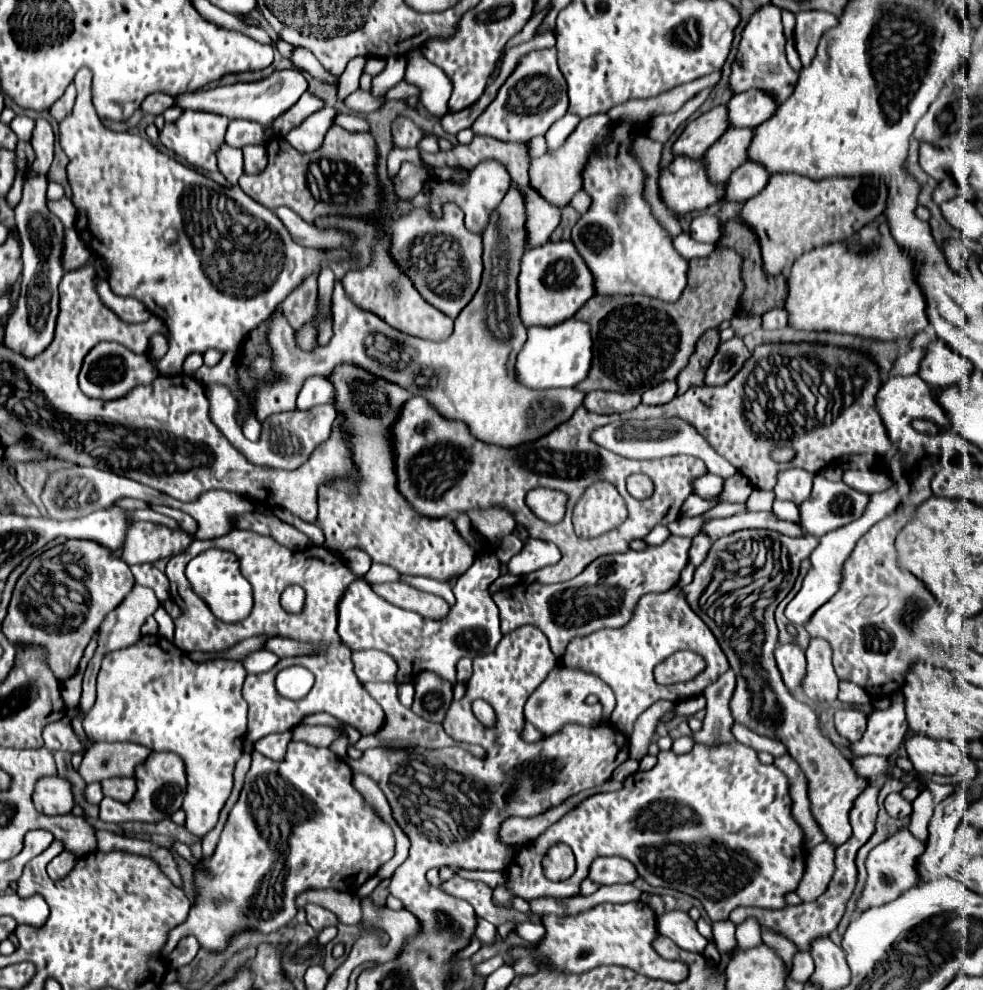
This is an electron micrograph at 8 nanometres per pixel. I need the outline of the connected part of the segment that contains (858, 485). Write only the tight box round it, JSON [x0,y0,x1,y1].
[843,468,893,494]

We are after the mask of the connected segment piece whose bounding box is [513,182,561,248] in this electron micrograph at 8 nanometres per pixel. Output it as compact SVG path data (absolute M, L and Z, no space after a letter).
M513 182L513 188L517 188L525 196L525 206L527 206L527 246L537 246L549 240L551 232L557 228L561 222L561 208L551 206L545 198L537 194L533 188L519 188Z

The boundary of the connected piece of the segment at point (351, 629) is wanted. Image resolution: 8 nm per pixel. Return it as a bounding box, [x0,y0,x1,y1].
[337,548,503,684]

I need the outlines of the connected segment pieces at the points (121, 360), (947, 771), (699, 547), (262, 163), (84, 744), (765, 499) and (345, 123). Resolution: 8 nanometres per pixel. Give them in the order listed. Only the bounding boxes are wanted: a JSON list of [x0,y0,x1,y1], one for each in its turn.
[[79,342,159,400],[907,734,961,776],[691,534,711,566],[243,146,267,174],[43,717,93,754],[746,490,775,511],[335,114,370,132]]

